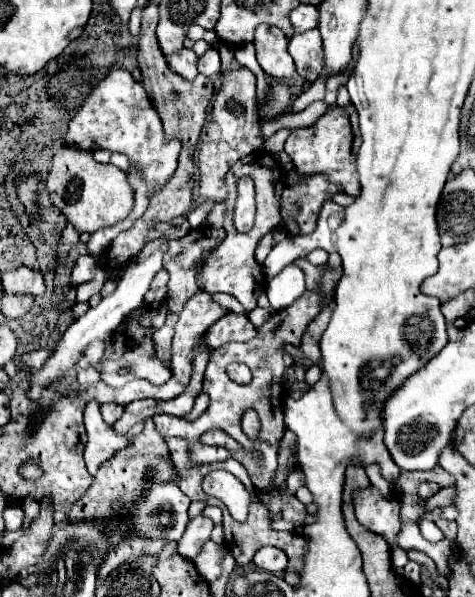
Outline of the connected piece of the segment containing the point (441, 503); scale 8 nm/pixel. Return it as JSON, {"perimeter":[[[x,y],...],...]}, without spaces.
{"perimeter":[[[449,486],[449,488],[439,490],[435,496],[431,496],[431,498],[427,500],[427,512],[431,512],[433,508],[445,508],[445,506],[453,504],[453,502],[455,502],[455,494],[457,494],[455,486]]]}

